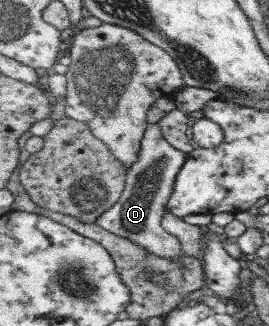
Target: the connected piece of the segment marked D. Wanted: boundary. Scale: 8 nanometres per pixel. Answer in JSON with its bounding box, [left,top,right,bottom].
[97,122,187,261]

